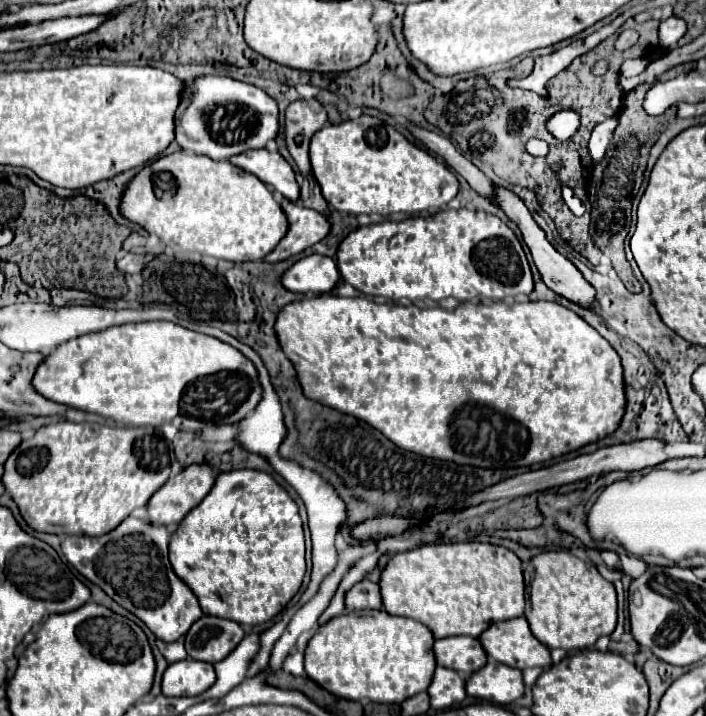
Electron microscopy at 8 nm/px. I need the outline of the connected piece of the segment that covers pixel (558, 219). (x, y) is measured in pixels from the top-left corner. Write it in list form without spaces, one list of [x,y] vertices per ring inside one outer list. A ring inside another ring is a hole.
[[[629,20],[625,26],[639,32],[639,40],[635,46],[619,52],[619,50],[615,50],[617,36],[607,38],[603,44],[599,44],[591,52],[579,56],[579,60],[573,60],[567,66],[567,70],[559,72],[559,76],[555,76],[555,80],[551,80],[551,84],[549,84],[547,96],[539,96],[539,94],[533,94],[533,92],[527,92],[521,88],[511,88],[509,84],[501,84],[503,80],[499,80],[499,72],[495,76],[493,74],[489,76],[487,72],[477,72],[477,74],[471,74],[471,76],[459,80],[451,92],[447,92],[443,96],[435,96],[429,104],[431,124],[435,124],[447,136],[451,136],[465,154],[491,164],[493,172],[499,178],[503,178],[504,188],[513,190],[512,192],[516,186],[525,186],[525,188],[533,190],[539,198],[539,204],[543,204],[543,208],[547,208],[547,214],[553,218],[557,230],[567,230],[567,234],[561,234],[561,238],[575,252],[585,256],[593,266],[599,264],[601,250],[595,244],[591,248],[593,240],[589,236],[589,212],[583,214],[581,218],[573,216],[573,212],[565,206],[565,202],[561,198],[561,184],[567,184],[569,188],[573,188],[573,192],[587,204],[587,208],[591,208],[591,204],[587,200],[589,170],[593,166],[593,160],[587,150],[591,130],[599,122],[613,118],[621,110],[621,104],[625,98],[625,94],[617,88],[617,76],[619,76],[621,64],[627,58],[649,56],[659,46],[657,44],[659,42],[659,38],[657,38],[659,22],[657,20],[647,20],[643,24]],[[599,60],[607,60],[609,66],[607,66],[607,74],[597,78],[597,76],[593,76],[593,66]],[[559,110],[575,110],[581,116],[579,132],[575,132],[575,136],[571,140],[561,142],[561,140],[555,140],[555,136],[551,136],[547,132],[547,120],[551,118],[551,114],[555,114]],[[529,138],[545,140],[549,144],[549,154],[545,158],[531,156],[525,150],[525,144]],[[553,164],[559,164],[559,168],[561,168],[559,174],[553,174],[553,168],[551,168]]]

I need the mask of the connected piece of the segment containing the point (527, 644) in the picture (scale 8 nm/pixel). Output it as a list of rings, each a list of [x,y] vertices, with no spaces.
[[[513,618],[491,624],[479,636],[479,642],[483,644],[489,658],[511,668],[525,670],[533,666],[551,666],[549,648],[531,634],[525,618]]]

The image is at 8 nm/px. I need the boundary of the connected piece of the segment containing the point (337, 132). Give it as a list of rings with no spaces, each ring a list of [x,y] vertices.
[[[363,114],[357,120],[327,124],[311,138],[313,176],[329,206],[349,214],[419,212],[447,204],[457,196],[457,176],[431,152],[409,142],[395,126]]]

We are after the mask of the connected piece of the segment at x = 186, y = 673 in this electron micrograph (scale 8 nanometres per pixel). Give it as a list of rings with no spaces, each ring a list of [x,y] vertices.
[[[185,658],[169,664],[163,674],[165,696],[197,696],[215,682],[215,670],[207,662]]]

